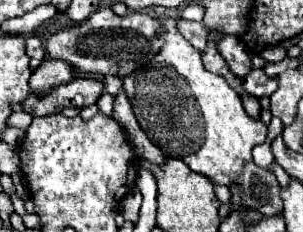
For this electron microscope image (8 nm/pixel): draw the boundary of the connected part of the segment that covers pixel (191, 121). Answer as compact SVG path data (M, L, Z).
M159 17L159 23L163 29L159 35L163 39L161 51L151 59L147 69L135 75L137 81L123 81L141 129L167 157L181 159L195 173L215 179L213 183L241 183L249 207L263 215L281 213L281 187L273 171L255 167L251 159L251 149L267 137L267 125L261 119L249 119L237 91L221 75L203 67L199 51L179 33L177 19Z

